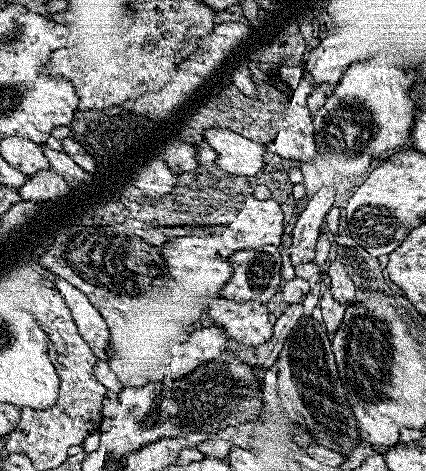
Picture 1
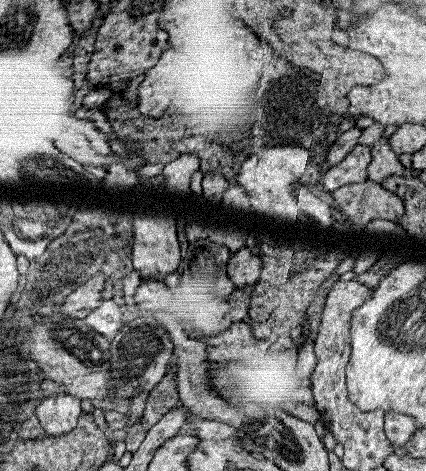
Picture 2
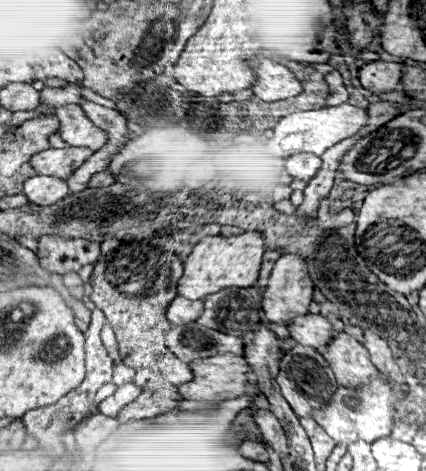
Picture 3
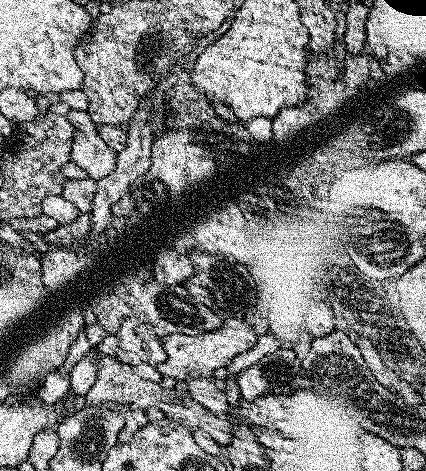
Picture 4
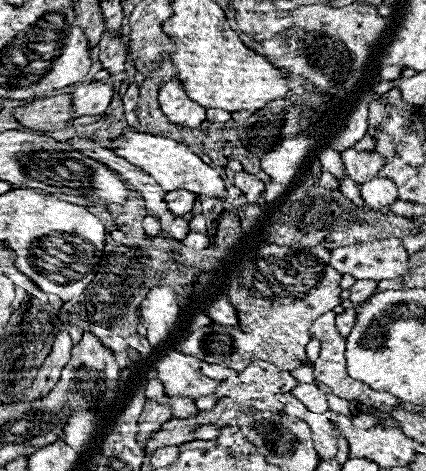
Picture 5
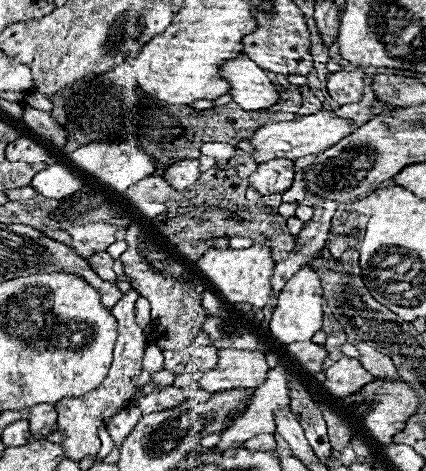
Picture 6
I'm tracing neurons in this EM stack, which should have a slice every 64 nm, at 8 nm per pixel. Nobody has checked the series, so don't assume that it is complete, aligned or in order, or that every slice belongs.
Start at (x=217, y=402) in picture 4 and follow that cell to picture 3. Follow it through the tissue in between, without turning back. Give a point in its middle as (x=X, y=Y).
(x=274, y=435)

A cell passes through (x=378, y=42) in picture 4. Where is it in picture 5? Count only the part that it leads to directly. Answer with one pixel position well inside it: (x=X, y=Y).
(x=88, y=13)

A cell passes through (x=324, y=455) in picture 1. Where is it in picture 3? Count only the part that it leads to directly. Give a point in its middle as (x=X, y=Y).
(x=343, y=470)

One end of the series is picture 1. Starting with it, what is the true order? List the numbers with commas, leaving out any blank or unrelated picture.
1, 2, 6, 3, 5, 4

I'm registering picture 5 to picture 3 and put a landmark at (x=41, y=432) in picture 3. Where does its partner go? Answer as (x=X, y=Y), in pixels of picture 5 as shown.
(x=382, y=418)

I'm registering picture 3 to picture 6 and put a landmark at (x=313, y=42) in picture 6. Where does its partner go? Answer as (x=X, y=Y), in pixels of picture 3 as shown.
(x=343, y=33)

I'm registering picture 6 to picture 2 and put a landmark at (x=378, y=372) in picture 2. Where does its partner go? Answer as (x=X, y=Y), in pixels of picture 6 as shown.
(x=77, y=371)

